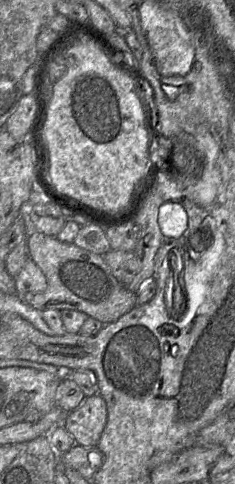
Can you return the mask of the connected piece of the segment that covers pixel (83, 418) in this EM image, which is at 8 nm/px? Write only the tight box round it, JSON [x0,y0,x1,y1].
[61,394,107,446]

